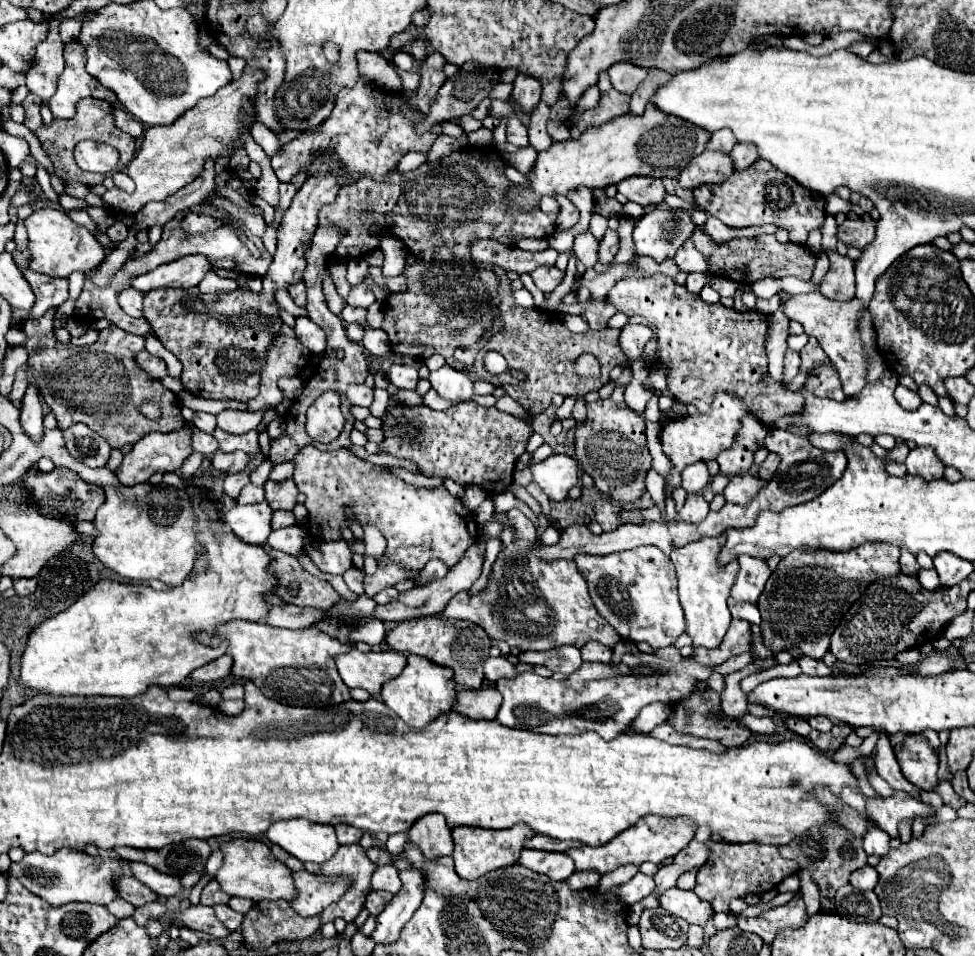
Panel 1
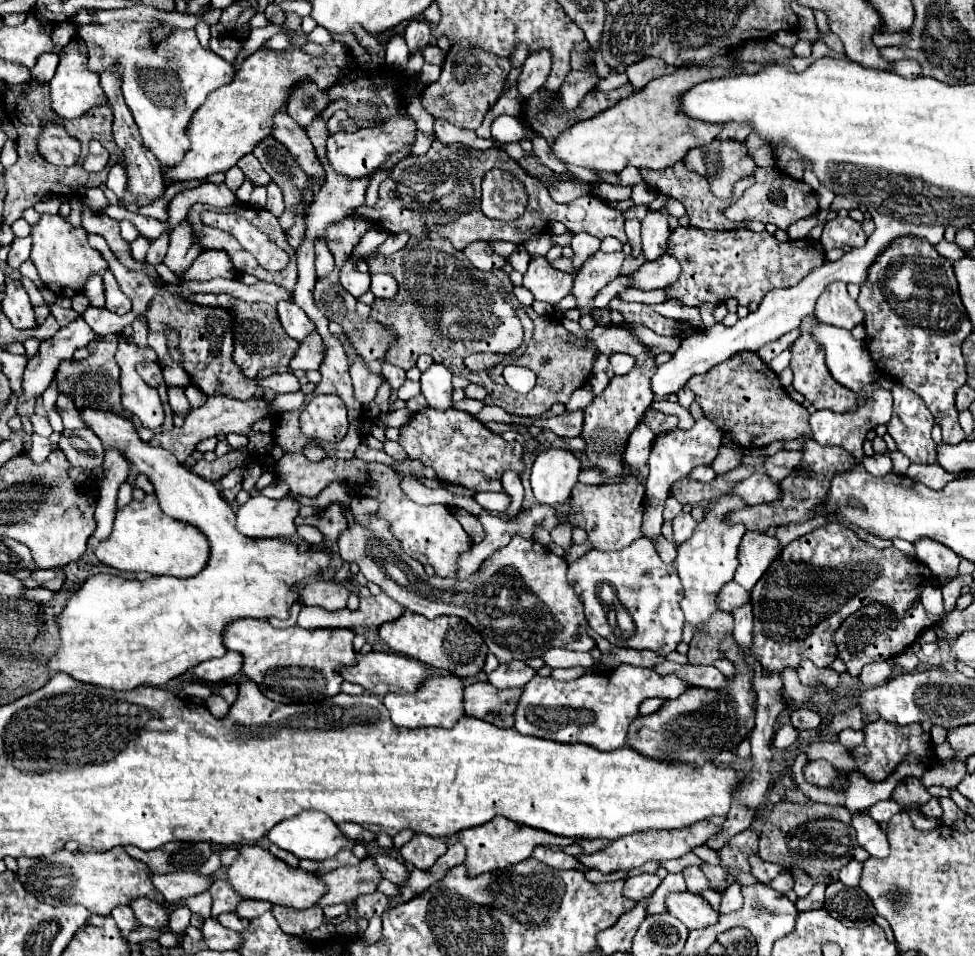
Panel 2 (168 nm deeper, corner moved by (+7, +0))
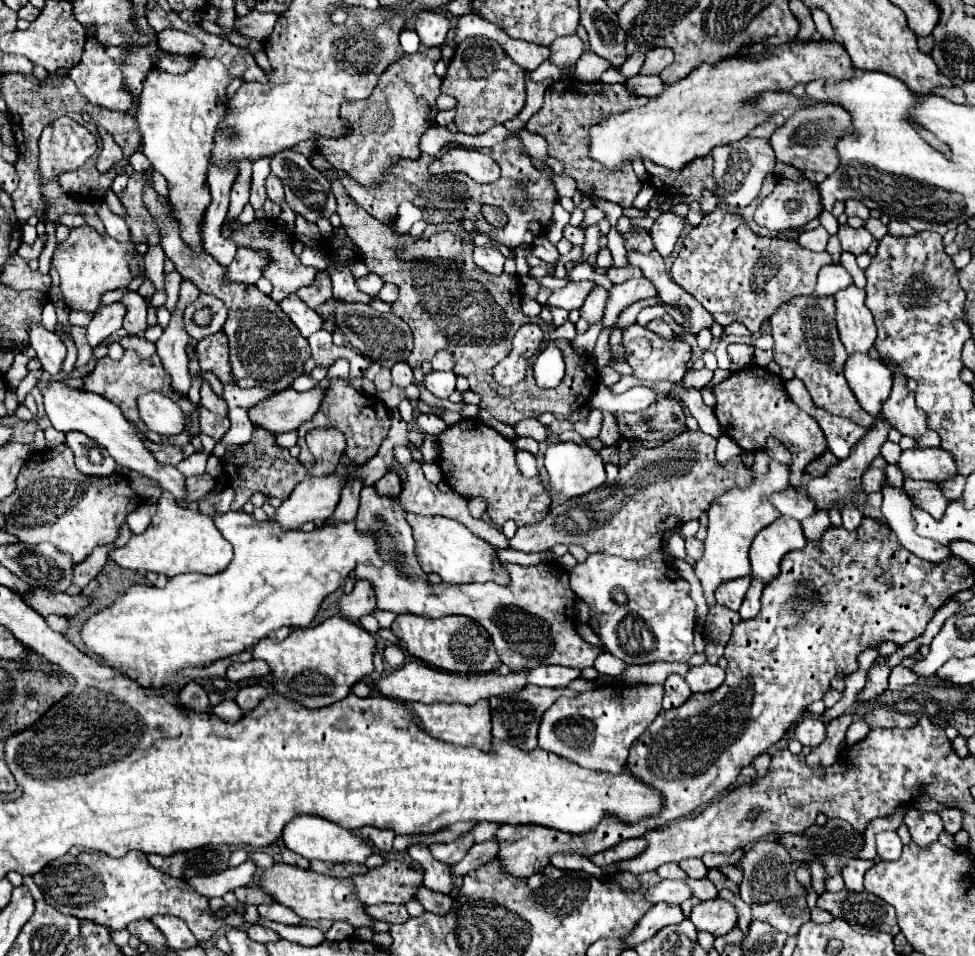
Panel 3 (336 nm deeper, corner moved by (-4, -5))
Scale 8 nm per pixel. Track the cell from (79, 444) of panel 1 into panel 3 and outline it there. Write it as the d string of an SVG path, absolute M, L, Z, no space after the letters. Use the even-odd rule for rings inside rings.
M69 431L65 437L67 445L75 453L75 465L81 473L93 477L105 477L115 471L113 457L101 445L95 445L93 439L81 435L79 431Z

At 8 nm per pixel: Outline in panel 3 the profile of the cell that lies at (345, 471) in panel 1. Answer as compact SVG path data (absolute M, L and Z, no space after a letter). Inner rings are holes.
M407 513L409 525L413 529L415 539L415 555L425 573L437 573L443 583L485 583L493 581L497 585L509 585L511 579L503 569L497 549L483 541L481 537L473 535L465 525L455 519L447 519L441 515L413 515Z

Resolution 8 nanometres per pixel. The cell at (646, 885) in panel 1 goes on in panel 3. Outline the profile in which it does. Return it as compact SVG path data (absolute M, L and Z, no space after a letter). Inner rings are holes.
M665 879L659 885L655 885L653 889L649 889L645 893L645 899L649 899L649 903L673 903L673 905L681 905L685 899L689 899L693 893L687 887L687 883L683 881L673 881L673 879Z

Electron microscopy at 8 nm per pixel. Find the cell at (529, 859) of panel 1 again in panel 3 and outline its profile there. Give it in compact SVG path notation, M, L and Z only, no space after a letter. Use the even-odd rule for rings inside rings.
M555 855L551 859L551 865L561 867L561 869L571 869L571 871L585 871L591 875L601 875L603 871L589 861L589 857L583 855Z

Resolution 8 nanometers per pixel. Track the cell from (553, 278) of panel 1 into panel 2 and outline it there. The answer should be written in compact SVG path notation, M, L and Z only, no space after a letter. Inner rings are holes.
M534 256L524 274L524 286L534 294L534 300L558 304L572 292L572 276L556 270L544 256Z

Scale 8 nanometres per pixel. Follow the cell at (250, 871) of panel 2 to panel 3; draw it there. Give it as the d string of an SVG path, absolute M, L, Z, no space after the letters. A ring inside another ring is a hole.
M277 863L271 869L267 869L261 879L259 885L269 891L269 895L275 897L277 903L293 909L297 915L301 915L301 919L329 919L329 921L347 921L351 923L355 929L359 927L373 927L373 917L369 917L365 913L365 905L357 899L357 893L353 889L353 881L351 879L337 879L337 877L325 877L321 873L315 871L305 871L305 869L297 869L293 865L285 865L285 863Z

